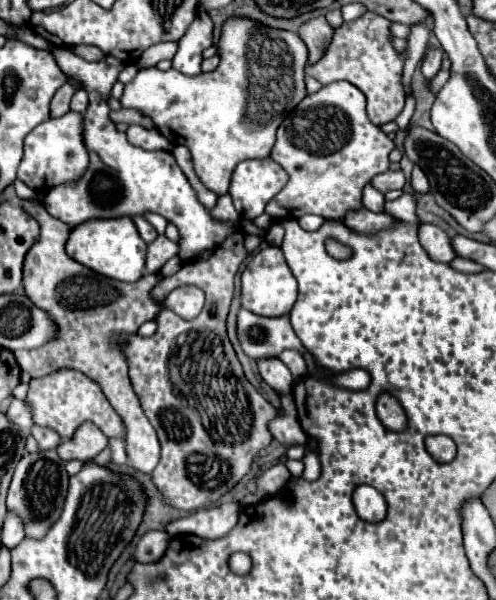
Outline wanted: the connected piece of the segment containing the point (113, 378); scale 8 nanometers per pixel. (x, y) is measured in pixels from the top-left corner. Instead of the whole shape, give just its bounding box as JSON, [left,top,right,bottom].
[16,194,162,472]

